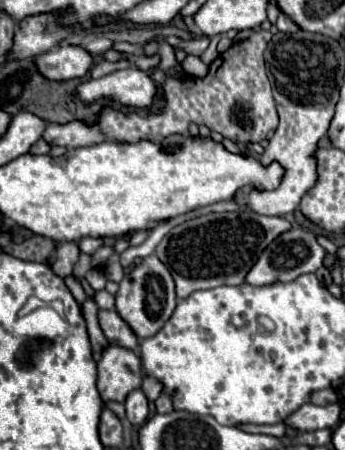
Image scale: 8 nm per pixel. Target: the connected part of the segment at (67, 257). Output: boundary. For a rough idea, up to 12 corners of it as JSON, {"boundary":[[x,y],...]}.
{"boundary":[[58,242],[52,270],[60,278],[72,276],[80,248]]}

